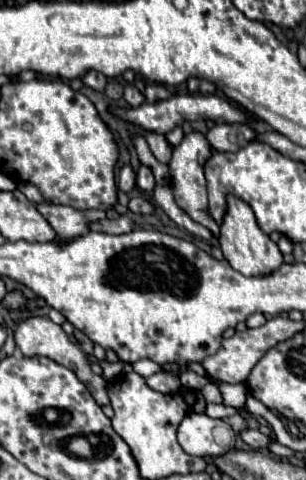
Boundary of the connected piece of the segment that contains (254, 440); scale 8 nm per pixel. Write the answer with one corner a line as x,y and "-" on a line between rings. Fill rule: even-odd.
243,430
241,432
241,438
251,446
251,448
255,448
255,450
267,450
269,448
269,444
271,444
271,436
265,436
265,434
261,434
259,430

